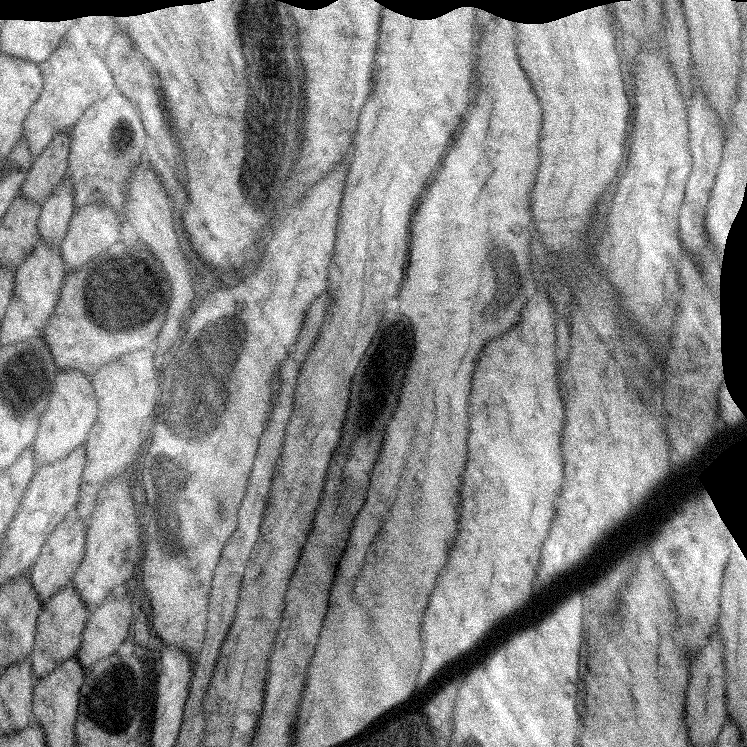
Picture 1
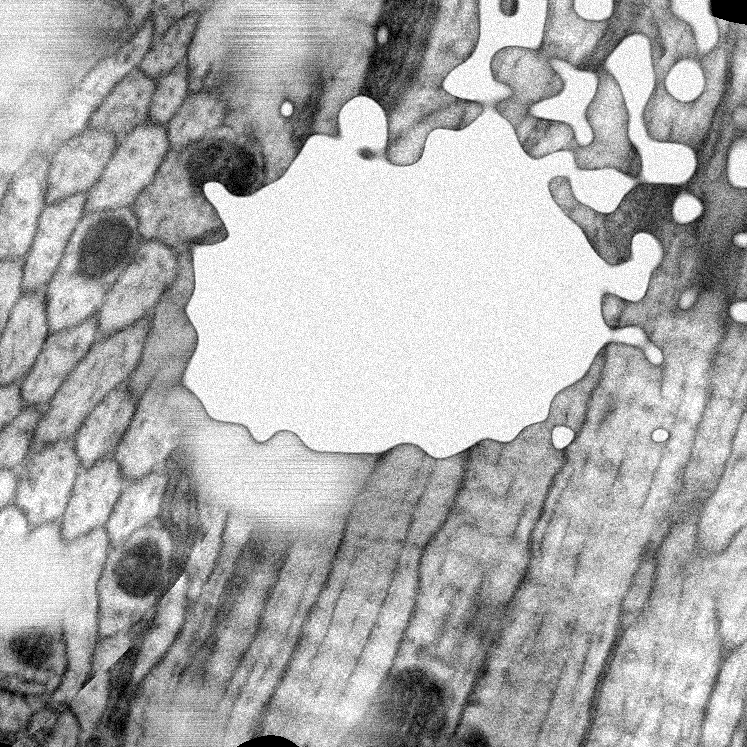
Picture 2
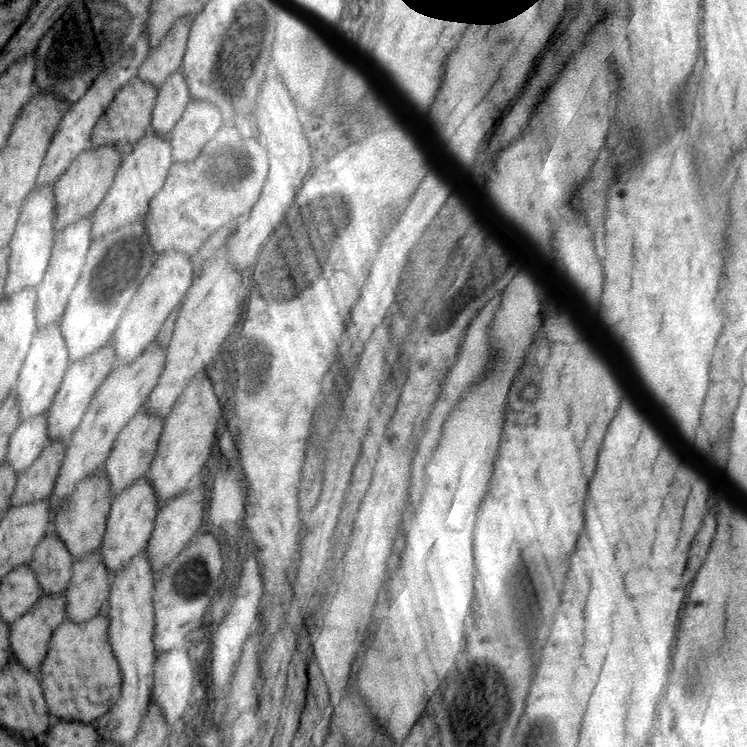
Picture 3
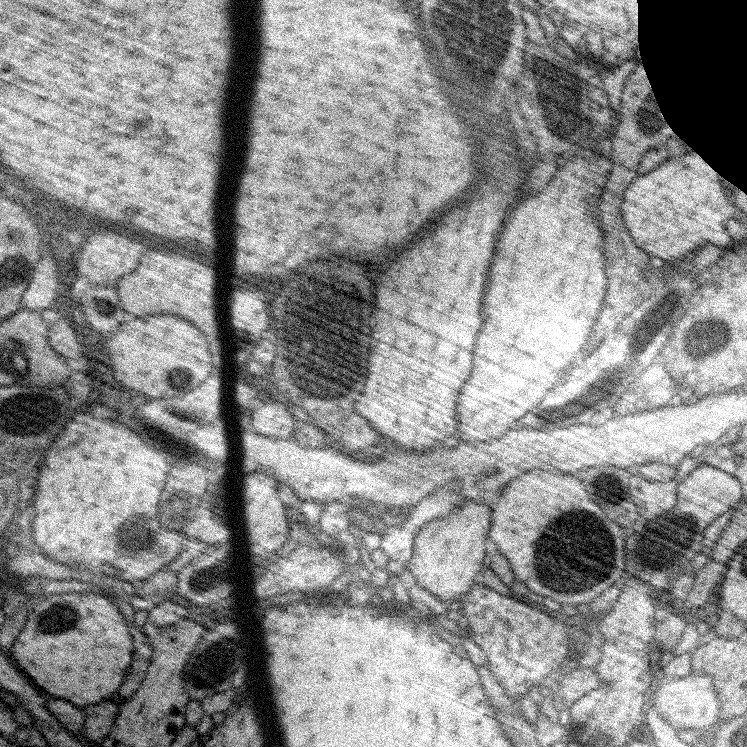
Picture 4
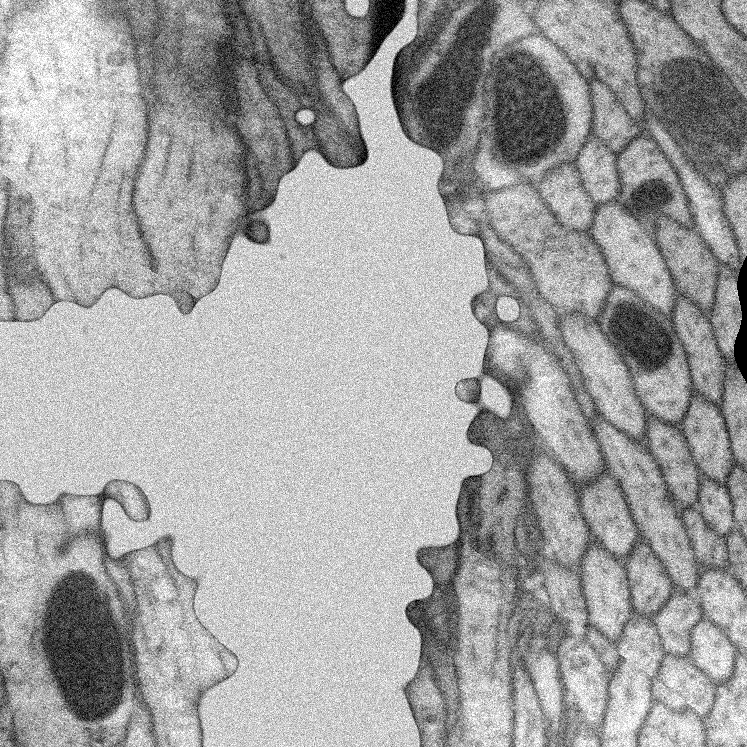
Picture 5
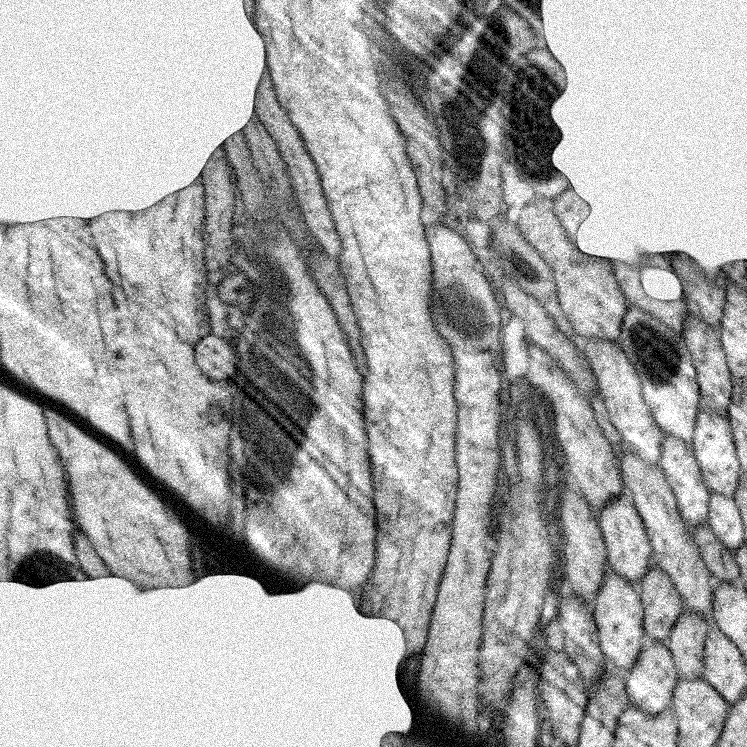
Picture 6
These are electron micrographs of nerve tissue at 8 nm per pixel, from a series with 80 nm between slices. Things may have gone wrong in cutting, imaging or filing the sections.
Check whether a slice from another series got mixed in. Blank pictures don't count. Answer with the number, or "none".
4

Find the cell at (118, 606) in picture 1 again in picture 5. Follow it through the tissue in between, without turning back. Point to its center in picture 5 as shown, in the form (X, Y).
(567, 605)

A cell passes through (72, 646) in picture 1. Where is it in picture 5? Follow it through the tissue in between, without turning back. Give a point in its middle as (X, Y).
(606, 590)

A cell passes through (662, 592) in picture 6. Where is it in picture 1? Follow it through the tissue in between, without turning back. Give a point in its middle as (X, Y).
(7, 629)

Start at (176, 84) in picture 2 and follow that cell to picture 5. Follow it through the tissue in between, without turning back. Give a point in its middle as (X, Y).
(598, 165)

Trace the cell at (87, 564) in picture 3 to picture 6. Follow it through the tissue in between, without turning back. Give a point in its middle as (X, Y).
(652, 680)

